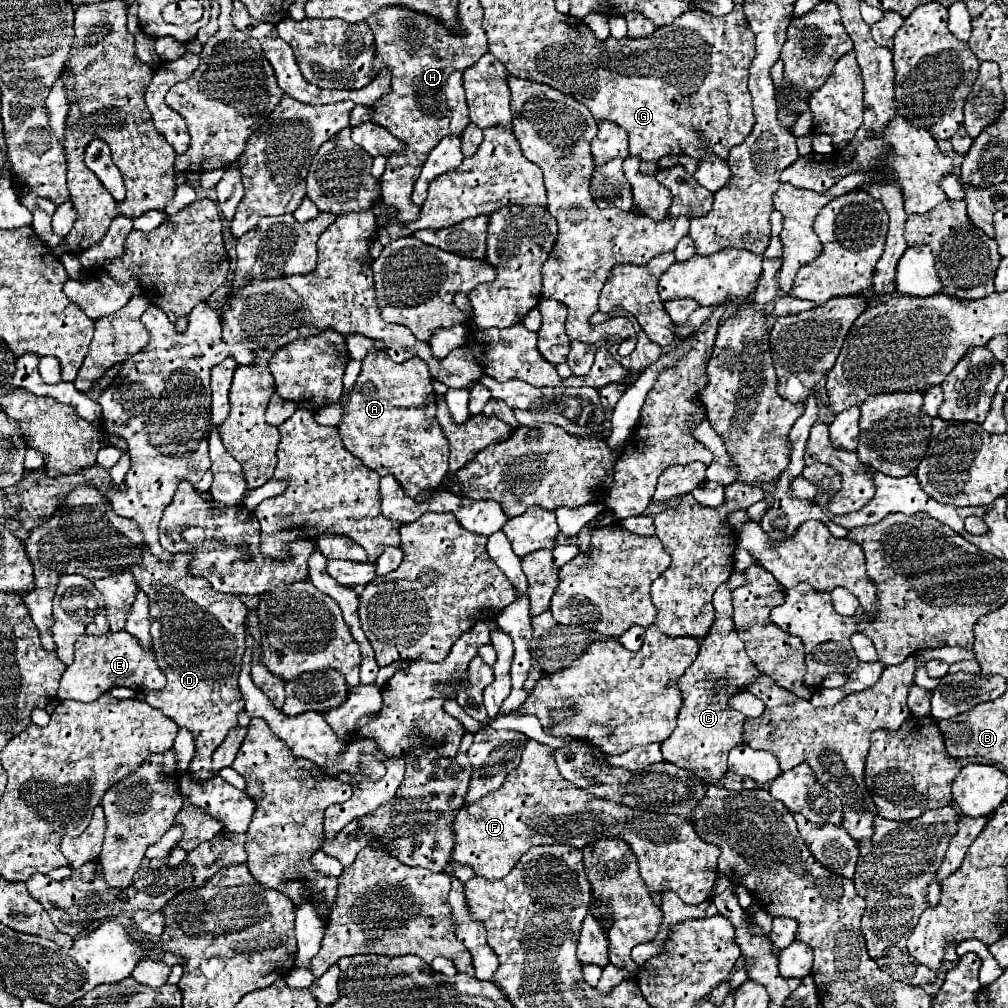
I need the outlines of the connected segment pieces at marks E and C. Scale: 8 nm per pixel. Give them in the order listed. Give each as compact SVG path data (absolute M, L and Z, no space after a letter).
M126 631L108 633L106 637L80 637L75 643L74 663L66 667L58 695L60 701L64 699L76 699L82 703L96 701L102 693L110 691L112 687L130 687L140 691L158 691L166 685L166 677L162 675L162 669L158 667L154 653L148 649L142 649L134 637Z
M734 571L730 575L730 581L726 581L726 585L720 585L716 589L712 601L716 609L716 619L708 635L700 643L696 661L678 679L678 687L682 693L678 727L666 741L662 741L664 761L692 771L706 785L724 777L724 773L728 771L726 759L730 749L746 743L746 739L742 737L746 715L742 715L736 709L730 709L728 699L742 693L760 675L758 669L752 665L750 657L746 655L746 649L738 639L732 621L732 591L742 585L746 585L746 575Z

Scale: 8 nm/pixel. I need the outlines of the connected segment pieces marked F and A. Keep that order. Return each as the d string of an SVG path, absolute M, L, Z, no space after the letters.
M528 741L522 761L518 769L508 773L504 779L502 787L496 789L494 793L488 793L486 797L474 801L472 805L464 805L462 809L456 811L452 829L456 835L454 849L450 853L450 863L460 863L468 865L474 869L476 875L486 877L486 879L502 879L506 877L512 867L518 863L518 859L536 845L572 845L576 849L584 849L586 845L592 845L594 841L600 839L622 839L628 843L632 853L638 859L640 865L640 875L646 881L654 905L660 901L660 893L664 889L674 891L684 903L688 905L698 905L706 899L712 897L712 885L718 875L716 861L718 861L718 847L716 845L706 845L694 831L692 823L684 817L678 815L658 815L652 811L644 809L632 809L628 805L620 805L614 801L604 801L598 799L586 791L578 791L578 787L570 785L564 777L560 777L556 769L556 759L554 759L554 749L548 745L542 745L538 741Z
M372 353L370 357L366 357L366 359L362 361L362 373L360 373L360 377L358 377L352 393L348 395L348 403L344 405L344 417L342 417L342 423L338 425L338 429L340 429L340 437L342 437L344 447L346 447L352 455L360 457L362 463L366 463L370 469L376 469L376 473L382 475L382 477L384 477L384 475L394 475L396 481L402 485L402 489L404 489L404 493L406 493L408 497L416 497L418 491L438 487L438 485L442 483L442 479L446 477L446 473L448 473L448 455L450 455L450 449L448 449L448 439L446 439L446 435L444 435L444 431L442 431L442 427L440 427L440 423L438 423L438 419L436 419L436 393L434 393L434 389L432 389L432 375L430 375L430 371L428 371L426 361L422 361L422 359L418 359L418 357L412 357L412 359L404 361L404 363L394 363L386 353Z

